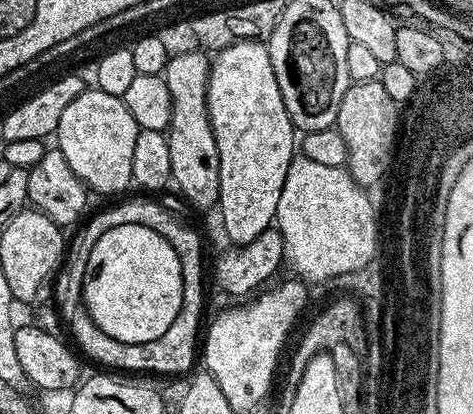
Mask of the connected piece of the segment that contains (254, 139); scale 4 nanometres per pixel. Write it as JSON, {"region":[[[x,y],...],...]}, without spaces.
{"region":[[[262,40],[235,41],[214,54],[207,75],[207,118],[211,121],[219,156],[217,213],[223,216],[223,229],[230,244],[235,247],[247,245],[272,228],[277,199],[281,199],[285,175],[297,153],[297,130],[289,119],[289,111],[285,111],[285,99],[281,99],[281,87],[277,87],[271,56]]]}

